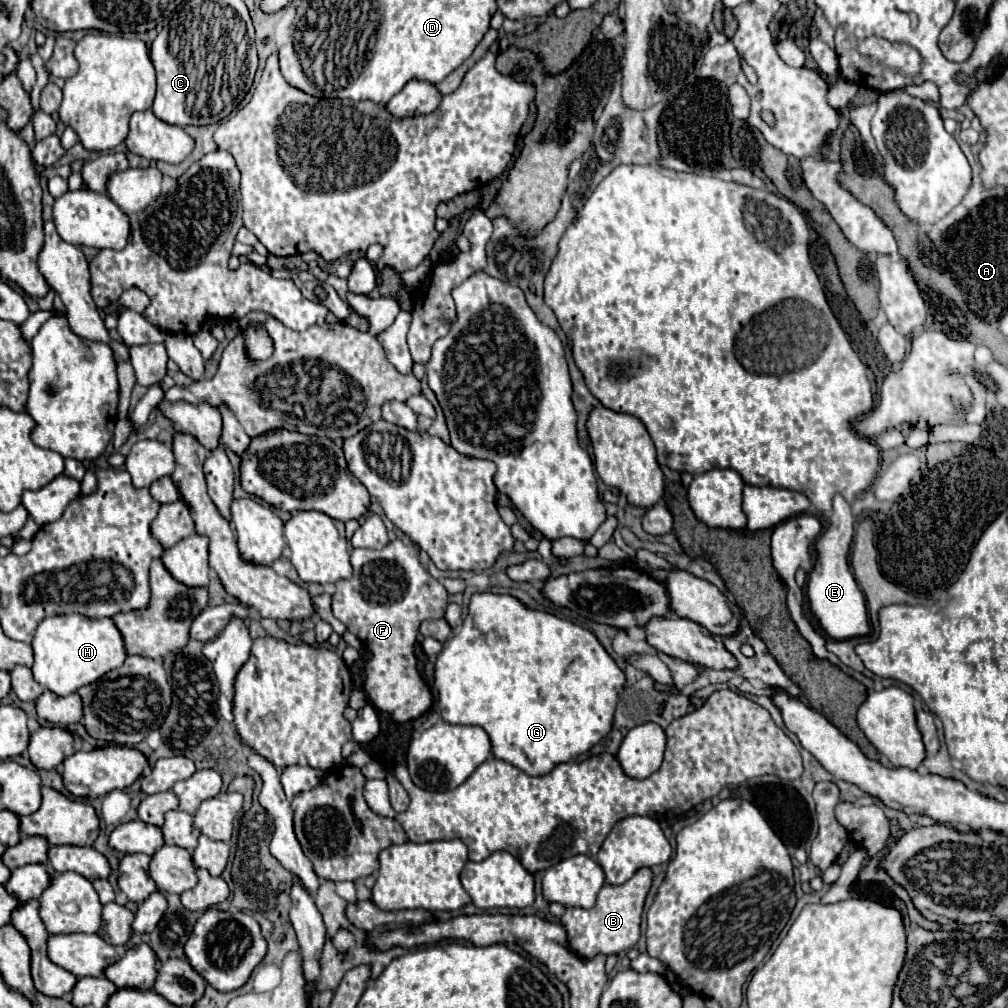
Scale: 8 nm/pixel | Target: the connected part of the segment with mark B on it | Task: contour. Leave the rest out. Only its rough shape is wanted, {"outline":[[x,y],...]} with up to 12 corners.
{"outline":[[651,868],[605,884],[561,924],[579,956],[621,954],[641,936]]}

